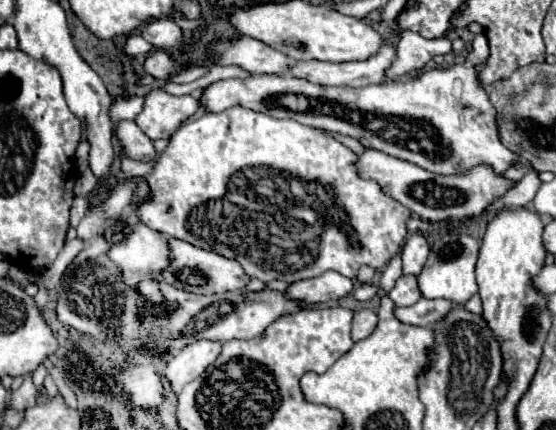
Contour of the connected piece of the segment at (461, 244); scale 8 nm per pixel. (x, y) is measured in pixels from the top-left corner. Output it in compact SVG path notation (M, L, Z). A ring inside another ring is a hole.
M452 232L436 240L432 244L426 266L418 274L418 286L420 286L422 296L424 298L446 298L456 304L466 304L478 292L478 284L474 278L478 248L480 248L480 242L464 232L456 232L456 234Z

